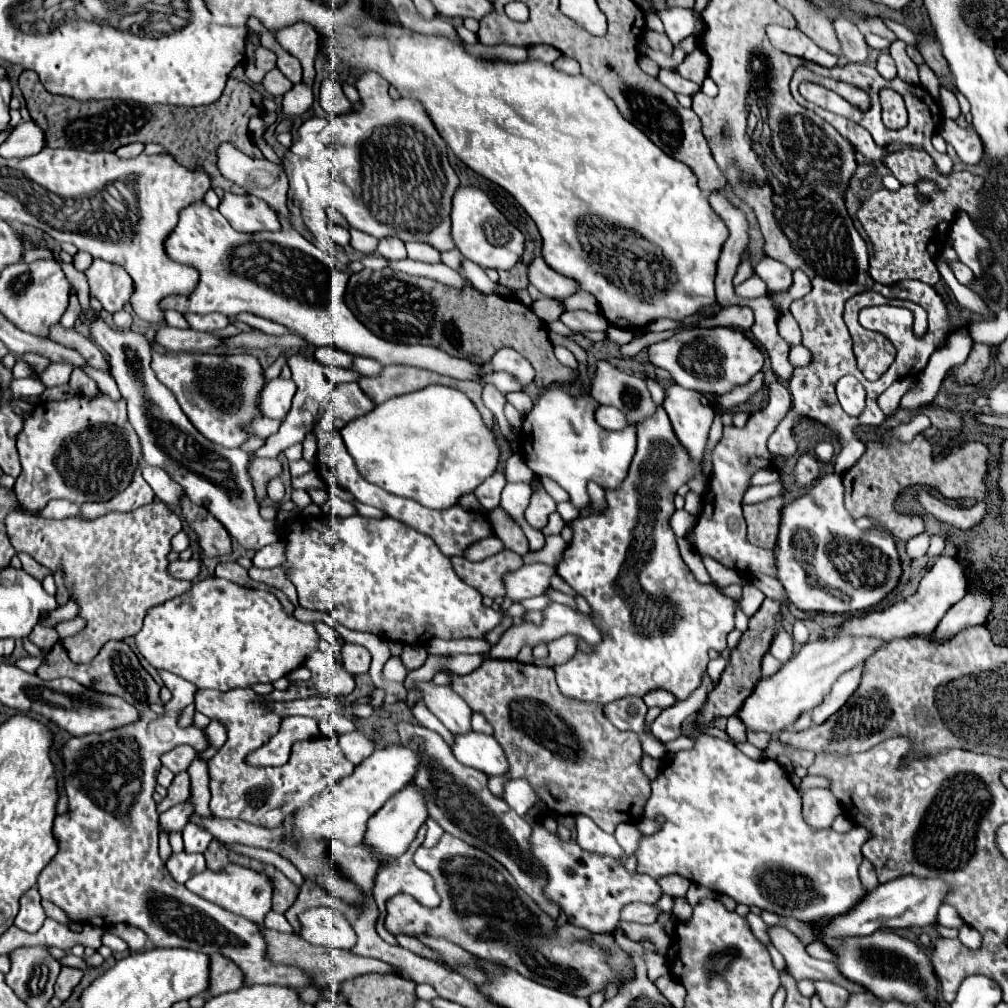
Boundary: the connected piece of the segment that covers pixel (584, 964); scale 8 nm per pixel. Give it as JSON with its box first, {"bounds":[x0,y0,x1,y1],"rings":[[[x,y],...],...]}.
{"bounds":[385,833,633,997],"rings":[[[443,833],[443,837],[435,847],[431,849],[419,847],[419,869],[431,873],[431,877],[435,879],[435,887],[441,895],[441,905],[429,909],[419,905],[411,895],[405,893],[391,897],[387,903],[387,917],[385,917],[385,929],[389,933],[393,935],[427,933],[427,935],[445,937],[481,959],[515,969],[517,973],[523,973],[523,977],[527,979],[539,981],[541,985],[551,985],[553,989],[561,989],[577,997],[591,997],[593,993],[605,989],[613,979],[621,983],[633,977],[633,965],[627,959],[627,953],[619,949],[613,935],[593,935],[587,929],[575,927],[571,923],[563,925],[563,933],[553,933],[557,923],[551,917],[547,917],[535,905],[535,901],[517,887],[511,873],[499,861],[495,861],[491,855],[483,853],[481,849],[471,847],[449,833]]]}

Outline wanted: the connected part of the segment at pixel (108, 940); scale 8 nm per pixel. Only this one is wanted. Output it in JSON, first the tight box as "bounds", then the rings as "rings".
{"bounds":[103,931,129,951],"rings":[[[109,931],[103,935],[103,945],[111,947],[111,949],[115,949],[115,951],[125,951],[125,949],[129,949],[129,947],[127,947],[127,943],[125,943],[123,939],[119,939],[119,937],[111,935]]]}

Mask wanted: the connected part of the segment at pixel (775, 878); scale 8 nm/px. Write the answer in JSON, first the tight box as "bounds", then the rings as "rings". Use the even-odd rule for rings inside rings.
{"bounds":[635,735,871,921],"rings":[[[699,735],[695,739],[695,747],[691,751],[679,751],[675,755],[673,763],[669,763],[659,773],[659,777],[651,783],[651,797],[649,797],[649,801],[645,805],[645,817],[657,817],[657,815],[663,815],[665,817],[663,829],[659,833],[651,835],[651,837],[643,837],[639,849],[635,851],[635,855],[637,855],[637,873],[651,875],[653,879],[659,879],[659,877],[665,877],[665,875],[651,873],[651,871],[671,871],[671,873],[677,873],[677,875],[681,875],[681,877],[697,883],[697,885],[709,887],[711,891],[715,889],[721,895],[729,895],[737,903],[743,903],[747,907],[757,905],[759,909],[767,909],[767,911],[773,911],[777,915],[791,915],[791,917],[795,915],[795,919],[799,919],[799,921],[815,921],[815,919],[821,919],[825,915],[829,915],[829,917],[833,917],[833,915],[845,915],[867,893],[867,889],[863,889],[863,885],[859,881],[857,867],[859,867],[859,861],[861,861],[861,845],[863,845],[863,841],[867,841],[871,837],[871,833],[867,829],[863,829],[863,827],[853,827],[845,835],[841,835],[841,833],[837,833],[833,829],[811,829],[807,825],[807,821],[803,819],[803,815],[801,815],[801,795],[793,787],[787,771],[775,759],[755,761],[755,759],[743,755],[729,741],[723,741],[723,739],[717,739],[717,737],[709,737],[709,735]]]}

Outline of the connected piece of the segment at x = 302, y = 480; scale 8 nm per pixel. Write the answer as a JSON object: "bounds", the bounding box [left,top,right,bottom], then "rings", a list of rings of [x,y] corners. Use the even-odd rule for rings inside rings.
{"bounds":[291,471,325,489],"rings":[[[311,471],[307,475],[301,475],[301,477],[293,477],[291,485],[293,485],[293,489],[309,489],[309,487],[321,489],[321,487],[325,487],[325,483],[319,479],[319,475],[315,471]]]}

